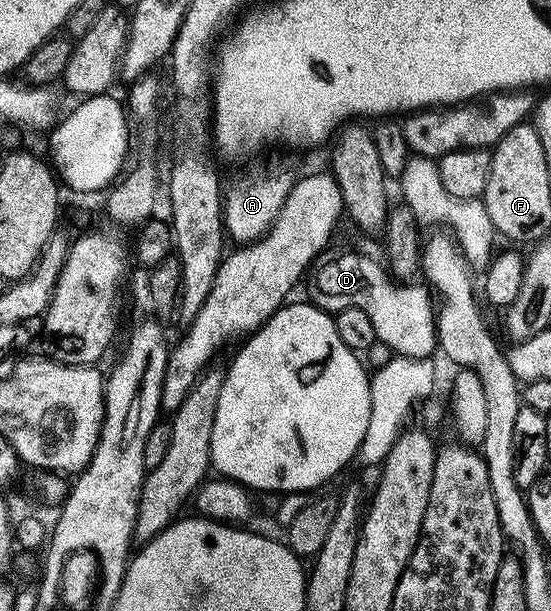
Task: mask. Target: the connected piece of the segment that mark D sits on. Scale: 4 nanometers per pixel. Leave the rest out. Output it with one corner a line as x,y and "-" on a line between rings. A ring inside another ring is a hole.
349,251
326,257
308,274
305,283
308,302
335,315
350,309
363,311
375,328
378,342
386,343
394,356
427,359
434,354
432,351
438,350
433,295
426,284
399,286
379,261
378,264
367,255

